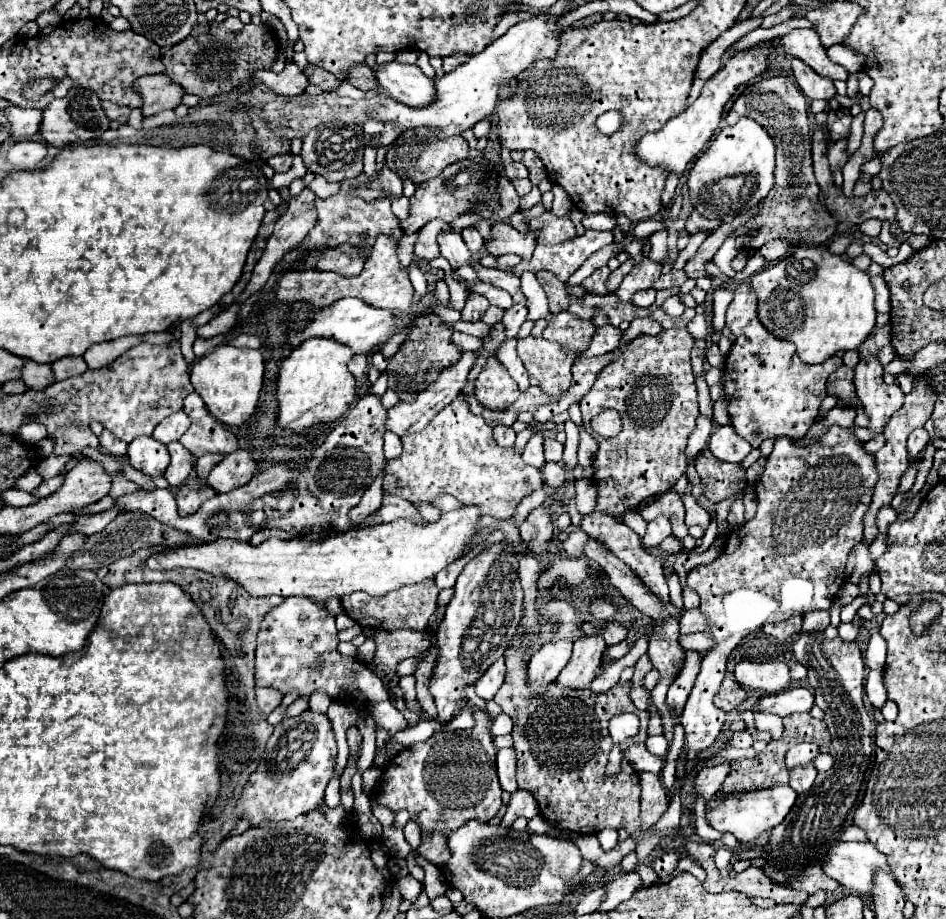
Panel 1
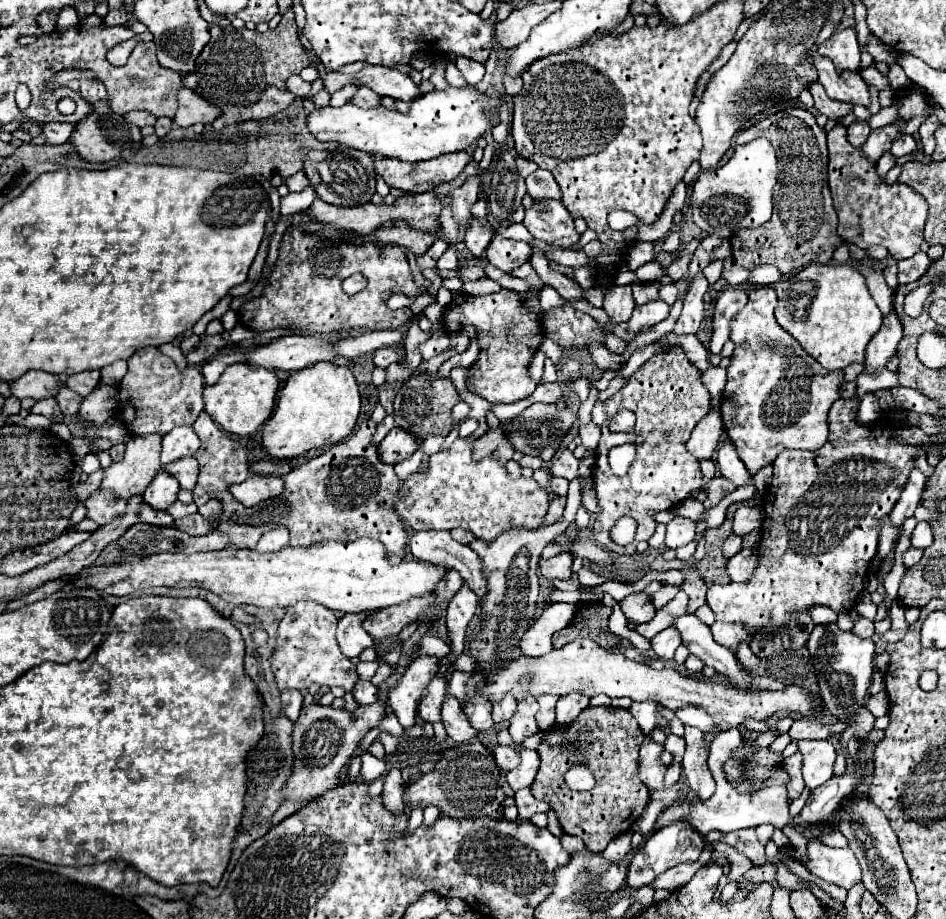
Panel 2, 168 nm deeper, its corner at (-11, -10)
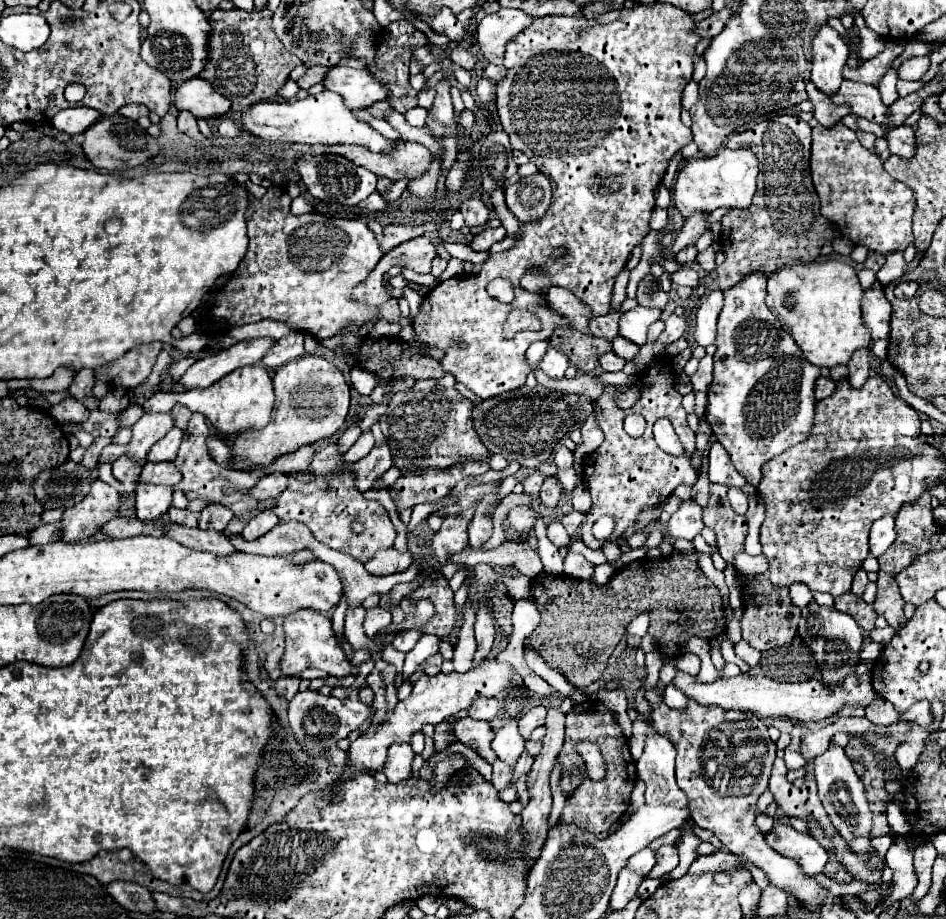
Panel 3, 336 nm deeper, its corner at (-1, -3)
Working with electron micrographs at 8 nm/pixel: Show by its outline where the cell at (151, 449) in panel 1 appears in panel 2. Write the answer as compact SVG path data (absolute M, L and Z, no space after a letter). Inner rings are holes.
M158 469L152 483L144 491L144 501L154 509L166 509L170 503L176 501L180 487L178 481L164 469Z

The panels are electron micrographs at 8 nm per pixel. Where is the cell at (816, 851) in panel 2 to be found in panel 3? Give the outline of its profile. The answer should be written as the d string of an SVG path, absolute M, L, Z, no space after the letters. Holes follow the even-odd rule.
M774 824L772 832L766 834L766 842L780 852L784 858L796 860L808 876L820 874L828 862L828 852L810 834L802 834L788 824Z

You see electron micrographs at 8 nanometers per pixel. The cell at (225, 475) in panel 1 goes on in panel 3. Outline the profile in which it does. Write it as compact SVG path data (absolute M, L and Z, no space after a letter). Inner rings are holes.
M276 472L276 474L264 476L264 478L250 490L250 496L256 498L256 500L276 498L276 496L280 496L280 492L284 492L284 488L288 488L288 476Z

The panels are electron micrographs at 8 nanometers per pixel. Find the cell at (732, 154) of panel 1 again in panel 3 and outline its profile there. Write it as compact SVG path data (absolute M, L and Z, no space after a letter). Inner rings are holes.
M724 148L712 158L690 158L676 174L676 182L672 188L674 206L680 210L684 218L696 212L714 212L716 208L722 206L748 208L756 192L756 174L758 174L758 160L746 148L740 150Z

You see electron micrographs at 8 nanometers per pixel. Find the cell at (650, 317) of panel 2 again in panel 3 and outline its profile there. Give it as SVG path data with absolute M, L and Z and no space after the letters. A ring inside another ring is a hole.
M636 306L630 312L622 314L620 318L620 336L642 346L646 344L646 334L650 324L660 320L660 310L656 308L644 308L644 306Z

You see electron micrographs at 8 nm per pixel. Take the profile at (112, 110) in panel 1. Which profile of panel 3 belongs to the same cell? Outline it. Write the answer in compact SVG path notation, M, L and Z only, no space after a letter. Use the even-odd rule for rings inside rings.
M126 104L118 110L122 116L130 118L130 120L138 120L142 116L148 116L149 110L143 104Z

